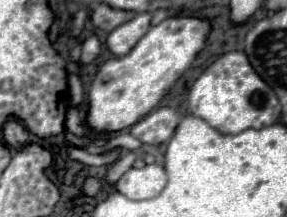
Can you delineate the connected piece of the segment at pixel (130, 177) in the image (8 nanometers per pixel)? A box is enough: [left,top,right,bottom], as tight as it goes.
[115,165,165,199]

